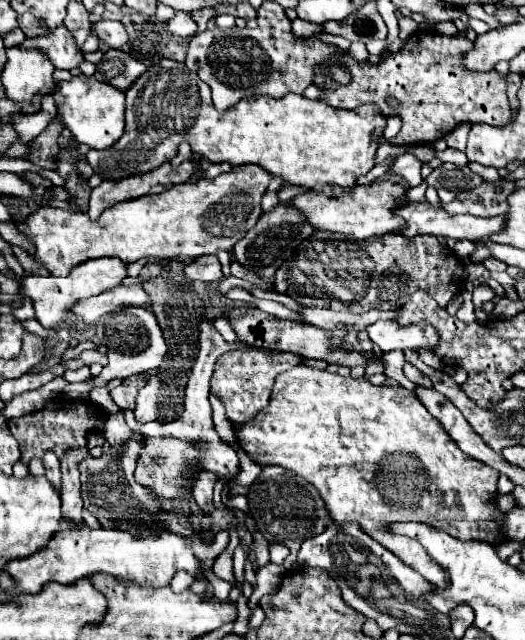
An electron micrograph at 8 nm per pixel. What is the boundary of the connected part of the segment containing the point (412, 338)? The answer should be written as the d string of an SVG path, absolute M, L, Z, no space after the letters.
M376 321L366 327L368 337L376 343L382 353L392 349L420 349L420 347L434 347L438 343L438 335L430 323L416 323L402 327L396 321Z

